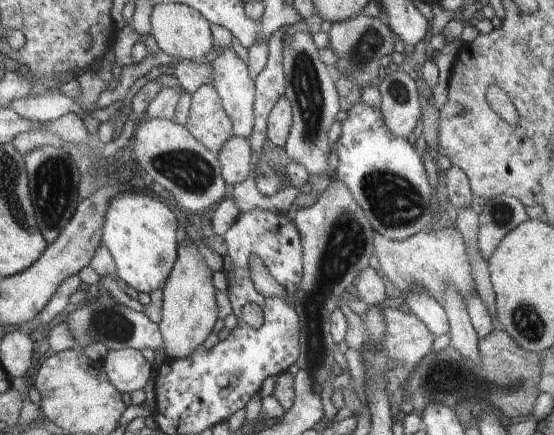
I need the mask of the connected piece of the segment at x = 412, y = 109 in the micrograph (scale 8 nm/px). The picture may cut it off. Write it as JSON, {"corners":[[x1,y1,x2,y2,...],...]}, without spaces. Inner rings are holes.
{"corners":[[399,71,387,75,381,84,379,111,383,125,395,137,408,139,420,118,420,97,415,75]]}

